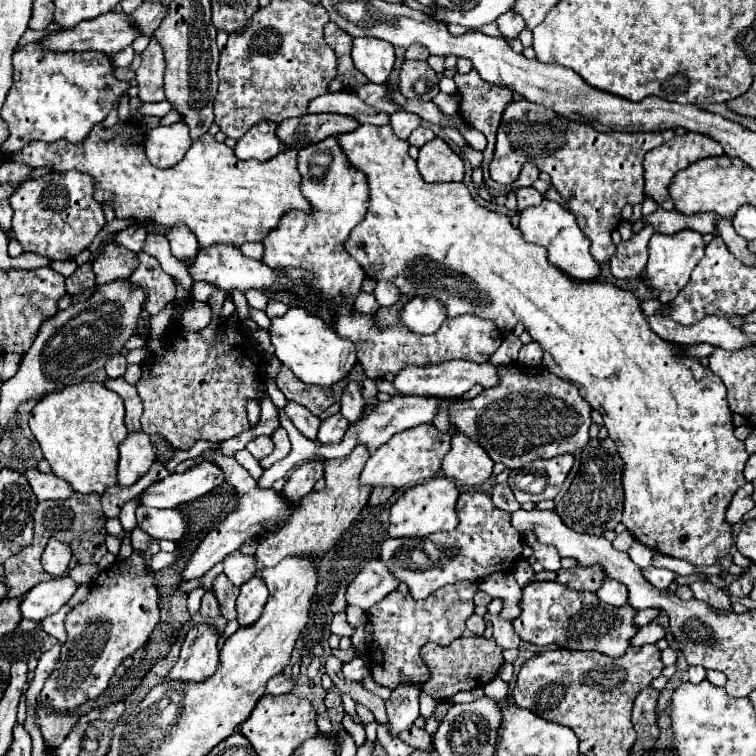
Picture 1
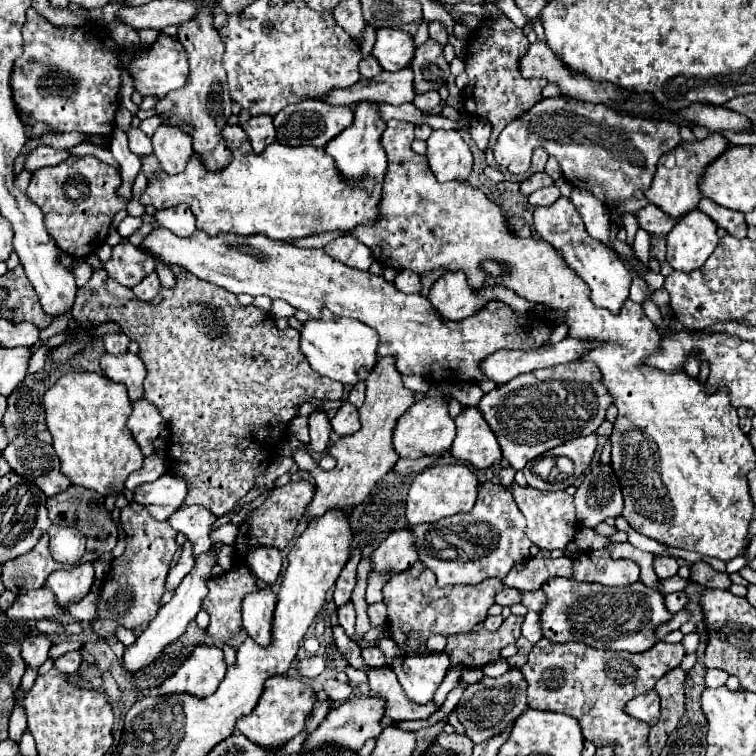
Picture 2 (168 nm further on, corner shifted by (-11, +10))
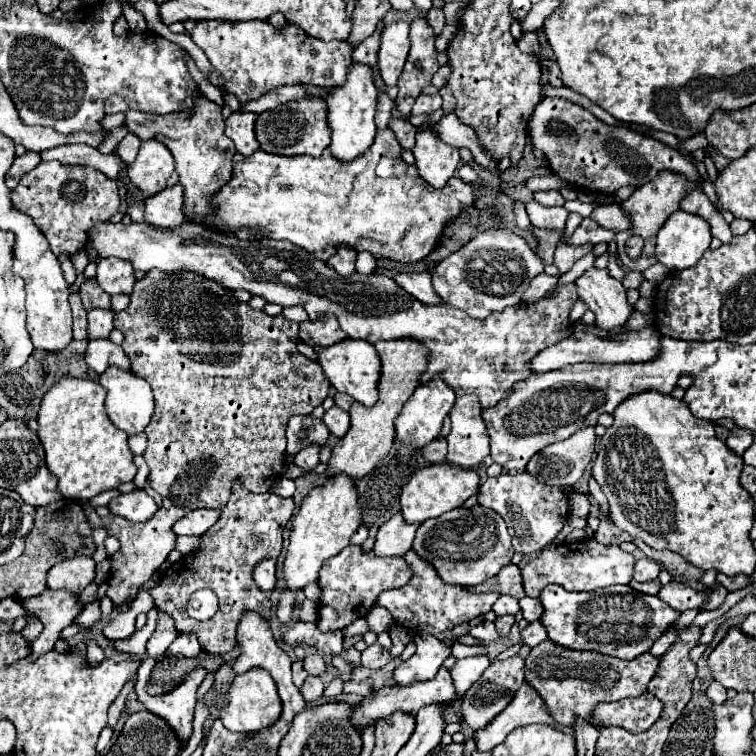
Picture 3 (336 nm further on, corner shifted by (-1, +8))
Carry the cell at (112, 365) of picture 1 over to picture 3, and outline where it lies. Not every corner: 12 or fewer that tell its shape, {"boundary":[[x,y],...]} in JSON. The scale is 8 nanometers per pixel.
{"boundary":[[88,310],[88,338],[108,338],[114,314]]}

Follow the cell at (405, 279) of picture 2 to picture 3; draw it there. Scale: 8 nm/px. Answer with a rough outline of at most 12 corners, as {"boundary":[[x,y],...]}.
{"boundary":[[396,274],[394,280],[416,300],[438,306],[430,274]]}

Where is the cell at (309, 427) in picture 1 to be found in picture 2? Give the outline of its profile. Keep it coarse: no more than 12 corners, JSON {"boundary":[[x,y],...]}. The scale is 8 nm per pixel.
{"boundary":[[324,410],[308,416],[310,446],[322,452],[332,432],[330,418]]}

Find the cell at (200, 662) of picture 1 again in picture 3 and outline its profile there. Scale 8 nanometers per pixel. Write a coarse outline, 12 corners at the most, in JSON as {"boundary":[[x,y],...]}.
{"boundary":[[196,666],[164,696],[136,684],[140,702],[166,720],[186,748],[196,690],[206,670]]}

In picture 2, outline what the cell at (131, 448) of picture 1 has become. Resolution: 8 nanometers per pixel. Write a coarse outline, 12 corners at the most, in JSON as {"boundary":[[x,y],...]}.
{"boundary":[[146,400],[134,402],[128,428],[144,456],[156,452],[162,416]]}

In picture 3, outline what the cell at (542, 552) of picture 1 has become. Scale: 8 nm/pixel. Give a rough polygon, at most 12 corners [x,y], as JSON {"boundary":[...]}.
{"boundary":[[528,472],[488,478],[478,504],[508,524],[520,554],[544,550],[568,520],[560,486]]}

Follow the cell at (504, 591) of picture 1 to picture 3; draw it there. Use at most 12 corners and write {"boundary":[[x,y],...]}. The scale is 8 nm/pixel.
{"boundary":[[528,598],[520,600],[522,616],[528,622],[544,614],[542,602]]}

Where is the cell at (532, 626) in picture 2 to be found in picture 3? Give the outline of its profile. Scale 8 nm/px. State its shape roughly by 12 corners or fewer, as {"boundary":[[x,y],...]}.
{"boundary":[[540,620],[530,622],[522,632],[526,646],[538,646],[548,638]]}

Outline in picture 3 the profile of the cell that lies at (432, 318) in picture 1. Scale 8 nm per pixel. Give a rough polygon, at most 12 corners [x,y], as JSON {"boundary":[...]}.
{"boundary":[[506,228],[432,270],[446,304],[474,318],[516,306],[544,264]]}

